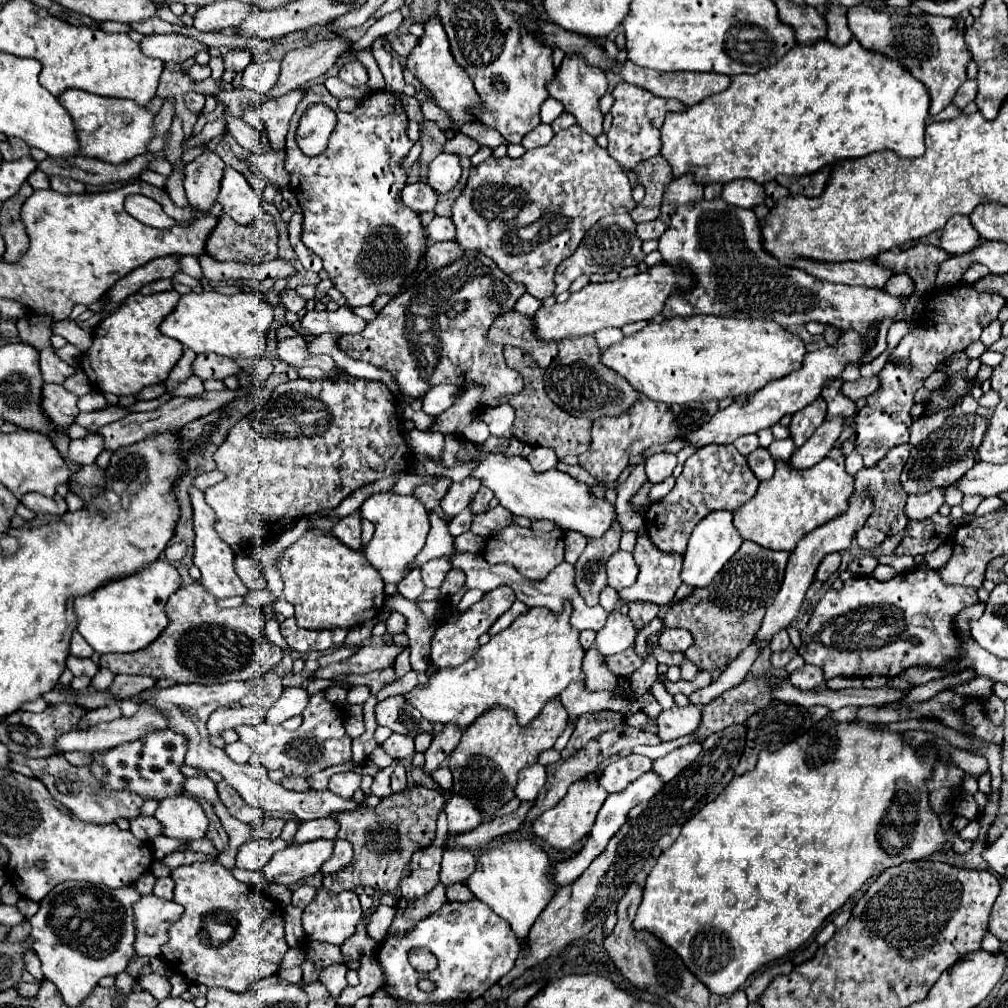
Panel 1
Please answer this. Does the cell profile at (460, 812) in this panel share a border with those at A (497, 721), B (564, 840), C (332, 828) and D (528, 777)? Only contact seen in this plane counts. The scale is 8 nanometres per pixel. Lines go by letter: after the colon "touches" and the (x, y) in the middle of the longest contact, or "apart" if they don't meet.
A: touches (471, 800)
B: apart
C: apart
D: apart

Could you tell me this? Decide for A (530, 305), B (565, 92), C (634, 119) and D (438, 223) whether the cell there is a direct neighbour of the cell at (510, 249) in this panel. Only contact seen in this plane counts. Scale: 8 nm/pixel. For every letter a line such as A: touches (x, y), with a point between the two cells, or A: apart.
A: touches (533, 296)
B: touches (584, 130)
C: touches (615, 159)
D: touches (454, 227)

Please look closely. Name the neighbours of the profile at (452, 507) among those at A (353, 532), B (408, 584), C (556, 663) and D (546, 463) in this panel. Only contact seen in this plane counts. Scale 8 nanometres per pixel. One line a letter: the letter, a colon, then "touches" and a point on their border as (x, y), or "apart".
A: apart
B: apart
C: apart
D: apart

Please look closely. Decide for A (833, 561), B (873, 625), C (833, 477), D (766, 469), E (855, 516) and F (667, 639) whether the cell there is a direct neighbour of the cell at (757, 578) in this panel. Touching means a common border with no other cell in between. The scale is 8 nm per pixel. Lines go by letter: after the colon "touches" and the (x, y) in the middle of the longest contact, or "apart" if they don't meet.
A: apart
B: apart
C: touches (766, 547)
D: apart
E: touches (774, 596)
F: touches (688, 631)

